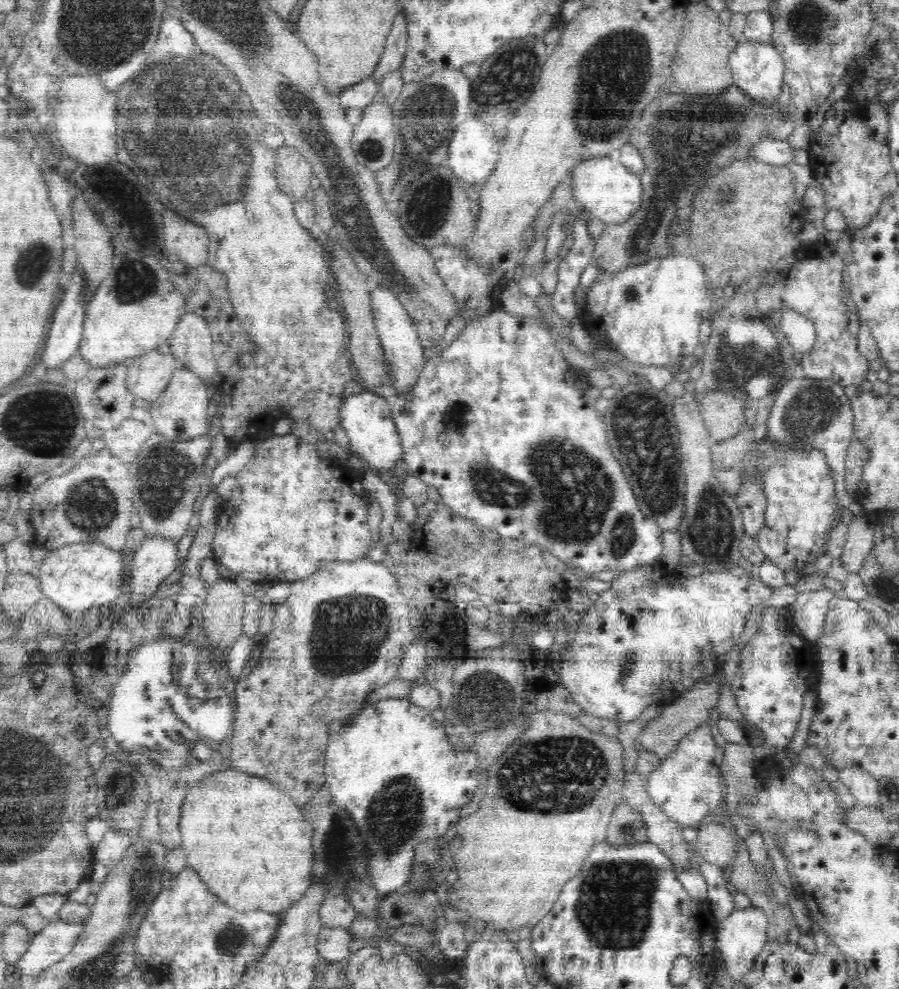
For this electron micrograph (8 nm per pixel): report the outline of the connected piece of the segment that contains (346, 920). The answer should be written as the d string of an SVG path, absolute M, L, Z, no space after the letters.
M344 895L326 896L319 908L323 928L346 929L352 925L359 914Z

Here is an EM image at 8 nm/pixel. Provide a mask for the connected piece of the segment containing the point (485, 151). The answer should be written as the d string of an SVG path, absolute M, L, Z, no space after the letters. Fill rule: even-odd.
M470 118L458 126L448 146L448 166L454 174L470 184L484 184L498 162L498 142L494 130Z

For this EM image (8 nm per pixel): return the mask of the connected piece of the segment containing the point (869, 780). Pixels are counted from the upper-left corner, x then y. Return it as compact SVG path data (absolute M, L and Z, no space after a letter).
M860 767L839 769L839 781L848 788L857 804L862 807L877 806L880 800L878 779Z

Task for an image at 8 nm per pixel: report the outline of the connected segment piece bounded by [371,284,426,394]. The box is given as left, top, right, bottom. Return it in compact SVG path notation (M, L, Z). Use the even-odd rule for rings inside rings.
M376 284L371 292L371 308L374 314L374 325L379 340L386 355L386 362L391 369L391 378L398 393L408 393L416 385L426 364L423 353L425 349L419 342L419 337L411 317L390 289Z

